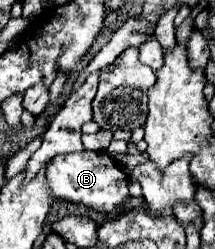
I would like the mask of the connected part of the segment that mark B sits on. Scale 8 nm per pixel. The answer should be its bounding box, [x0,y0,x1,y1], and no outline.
[47,151,129,213]

